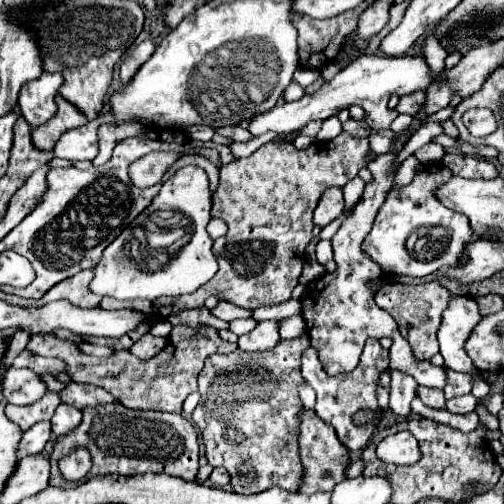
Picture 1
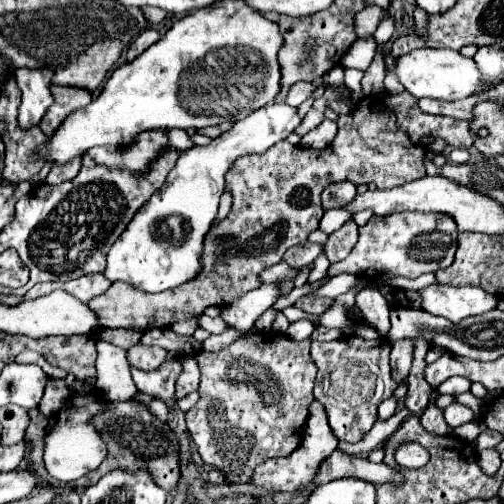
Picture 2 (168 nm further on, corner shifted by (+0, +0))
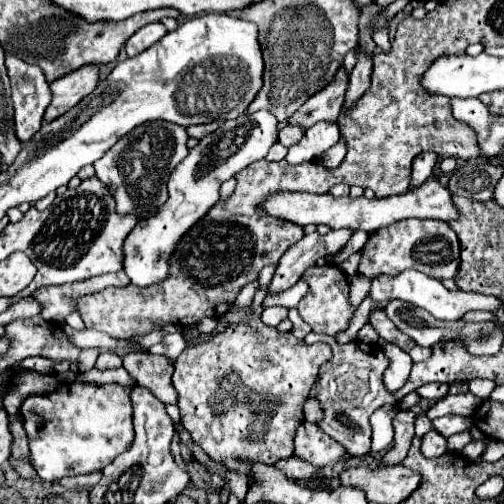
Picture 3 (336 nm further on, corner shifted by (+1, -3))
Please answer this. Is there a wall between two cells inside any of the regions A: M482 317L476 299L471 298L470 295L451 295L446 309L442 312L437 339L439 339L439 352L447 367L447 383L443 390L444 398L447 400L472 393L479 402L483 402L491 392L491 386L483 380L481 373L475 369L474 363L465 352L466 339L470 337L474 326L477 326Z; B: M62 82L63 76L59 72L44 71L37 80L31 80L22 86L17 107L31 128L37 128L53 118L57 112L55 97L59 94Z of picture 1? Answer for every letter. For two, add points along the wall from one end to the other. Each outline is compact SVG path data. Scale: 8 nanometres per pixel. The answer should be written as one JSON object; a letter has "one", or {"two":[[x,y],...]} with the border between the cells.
{"A":{"two":[[447,369],[467,372],[472,377],[471,392]]},"B":"one"}

